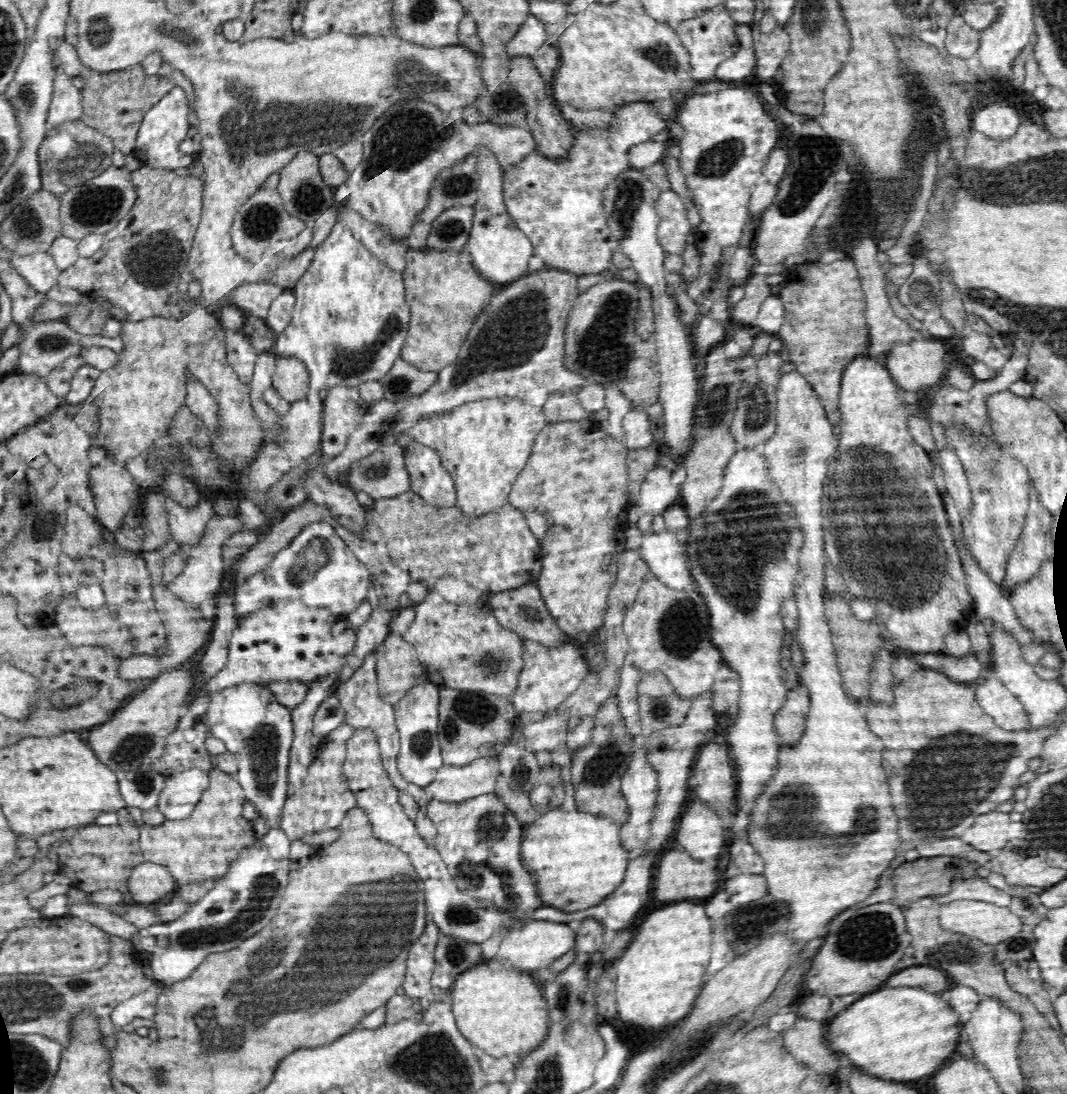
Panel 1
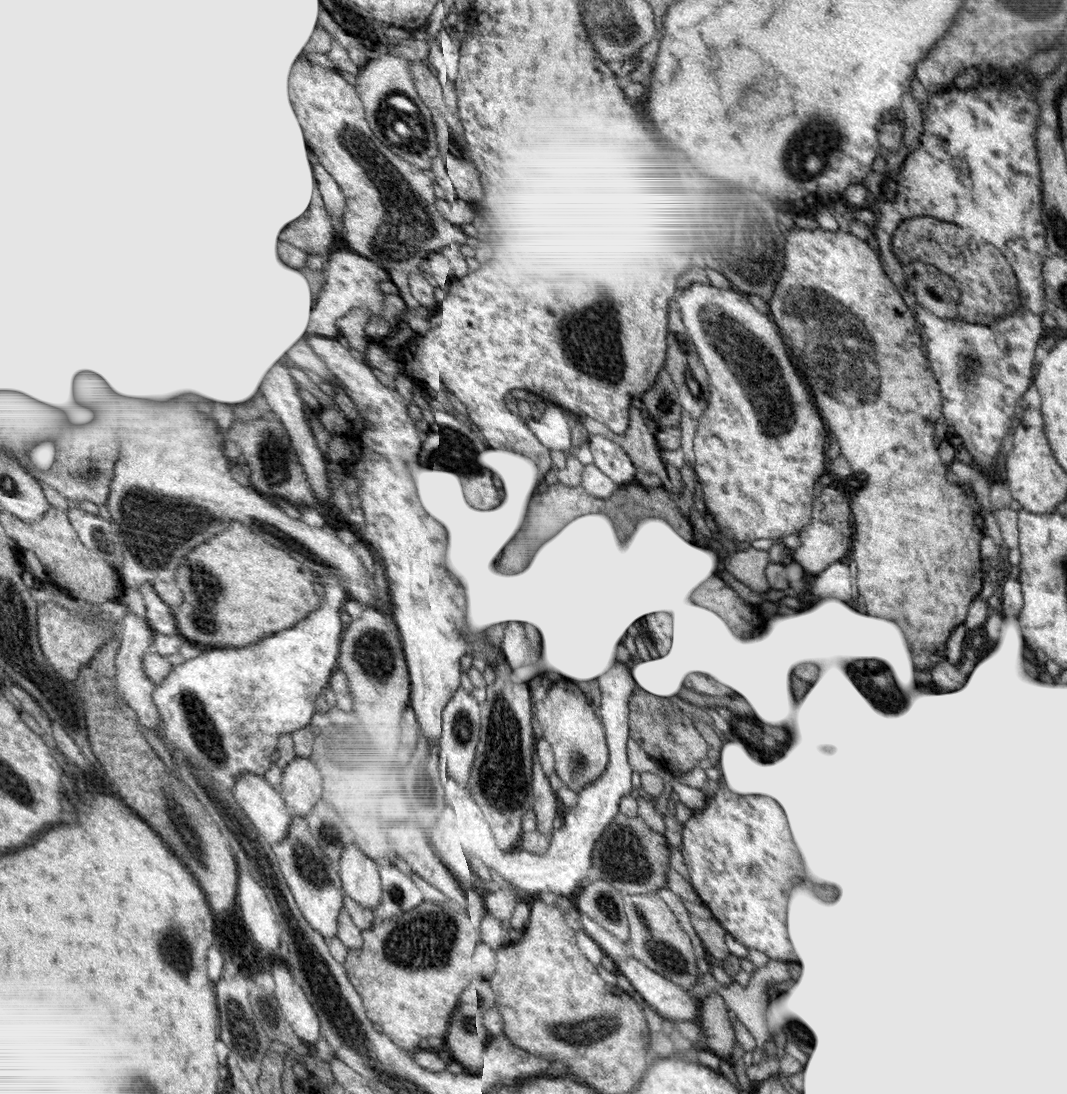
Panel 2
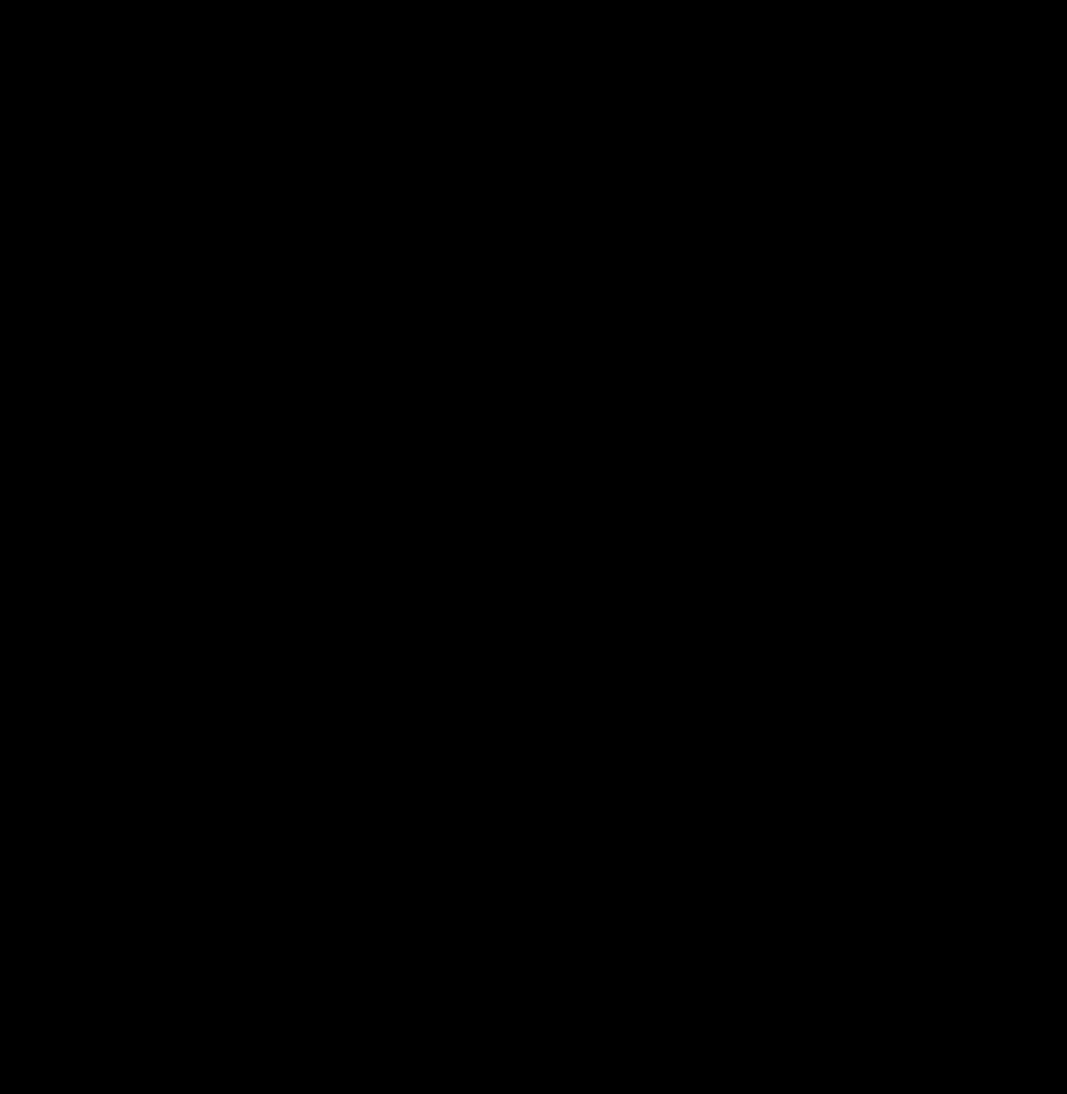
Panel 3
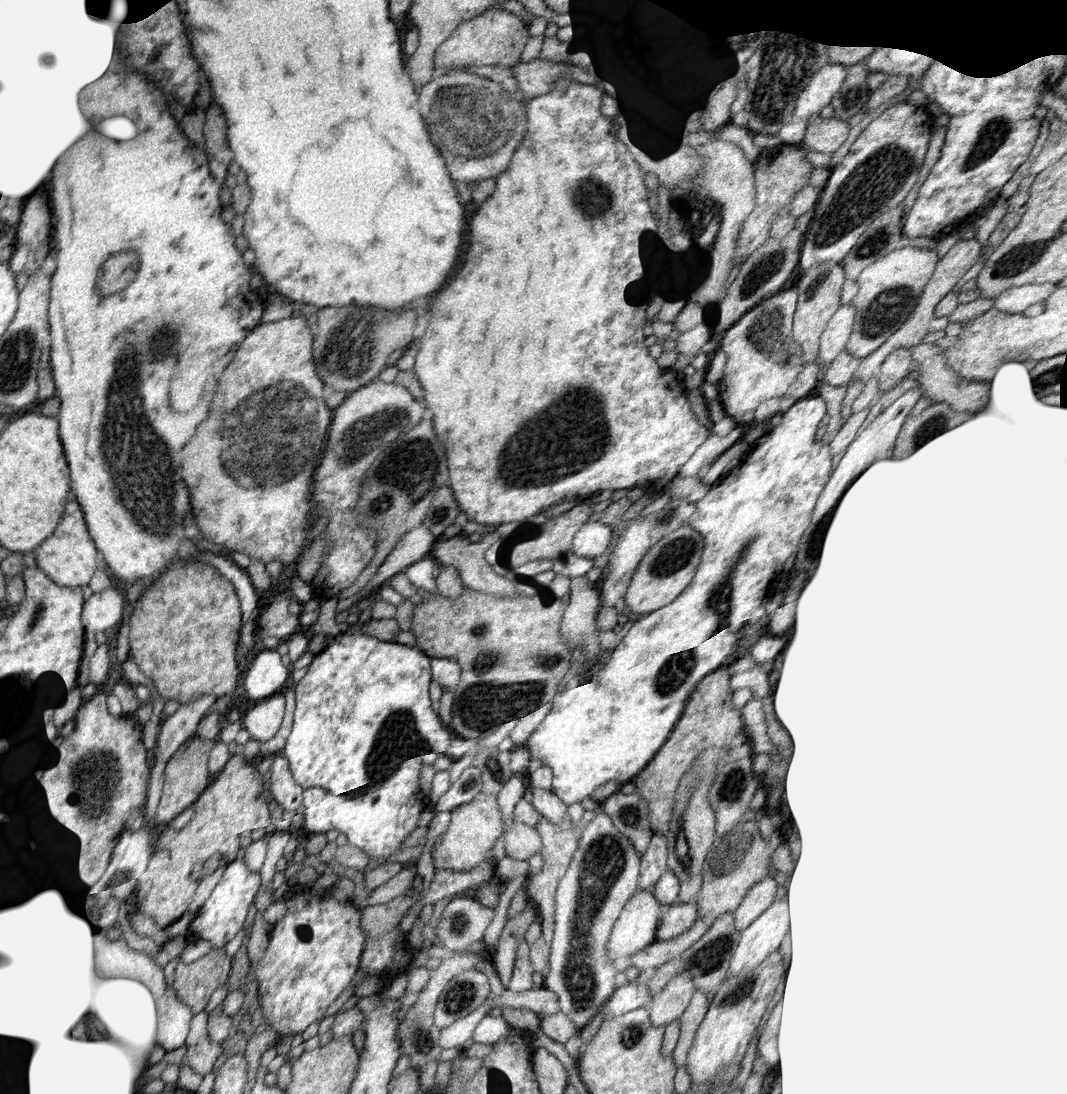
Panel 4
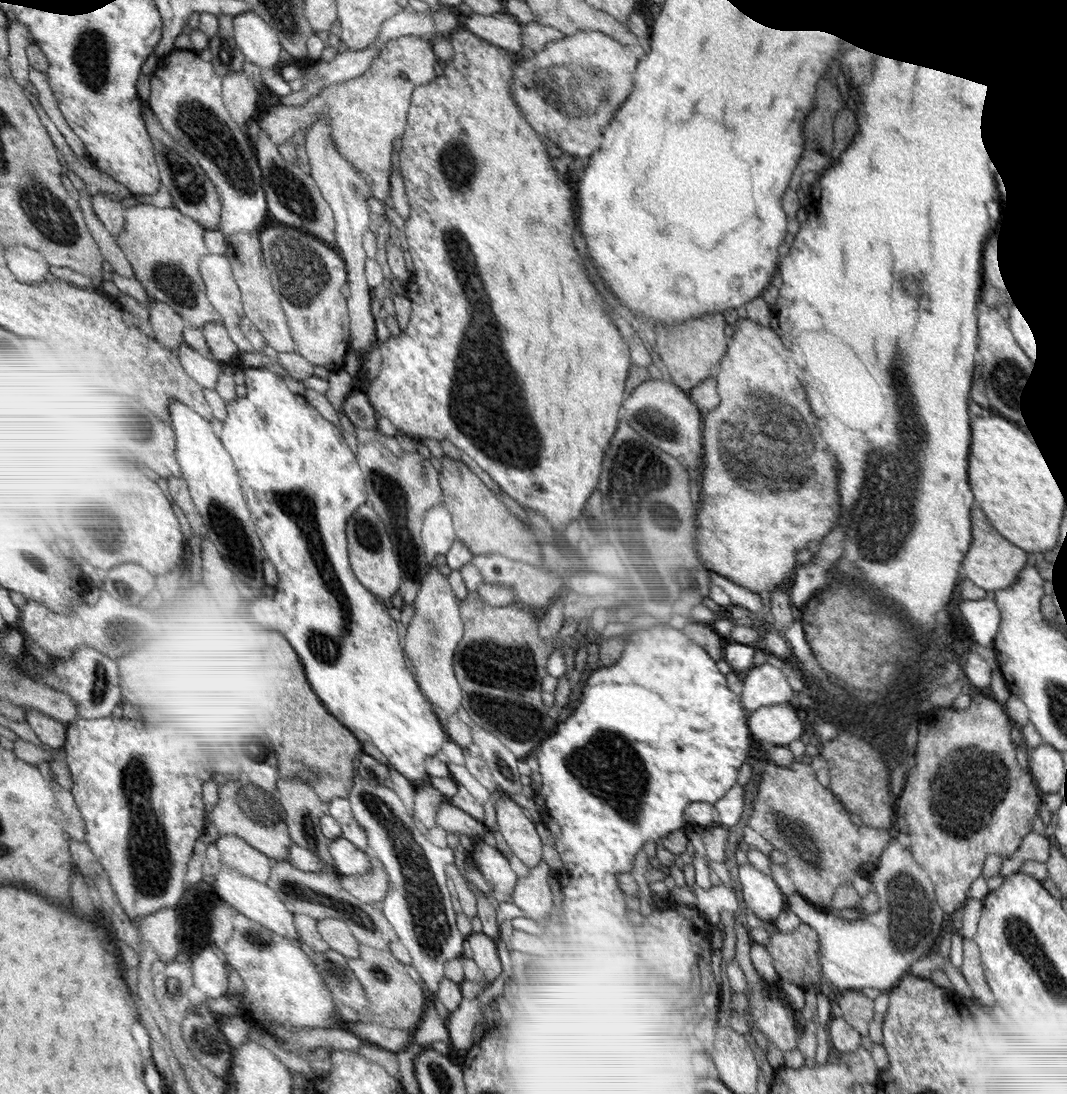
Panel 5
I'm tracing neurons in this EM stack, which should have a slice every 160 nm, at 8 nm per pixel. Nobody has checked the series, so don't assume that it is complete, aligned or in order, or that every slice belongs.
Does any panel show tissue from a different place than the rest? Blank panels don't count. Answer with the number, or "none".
1

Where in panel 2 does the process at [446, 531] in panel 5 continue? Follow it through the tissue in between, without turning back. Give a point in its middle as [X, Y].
[555, 432]

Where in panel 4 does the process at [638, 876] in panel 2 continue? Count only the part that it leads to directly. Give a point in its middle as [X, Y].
[463, 922]

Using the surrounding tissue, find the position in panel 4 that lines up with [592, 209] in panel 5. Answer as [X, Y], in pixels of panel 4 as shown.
[460, 235]

